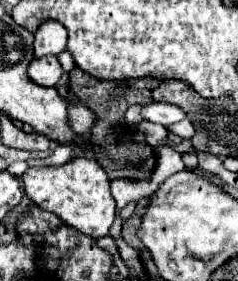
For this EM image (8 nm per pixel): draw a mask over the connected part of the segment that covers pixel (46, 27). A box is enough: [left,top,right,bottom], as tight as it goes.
[35,20,67,58]

